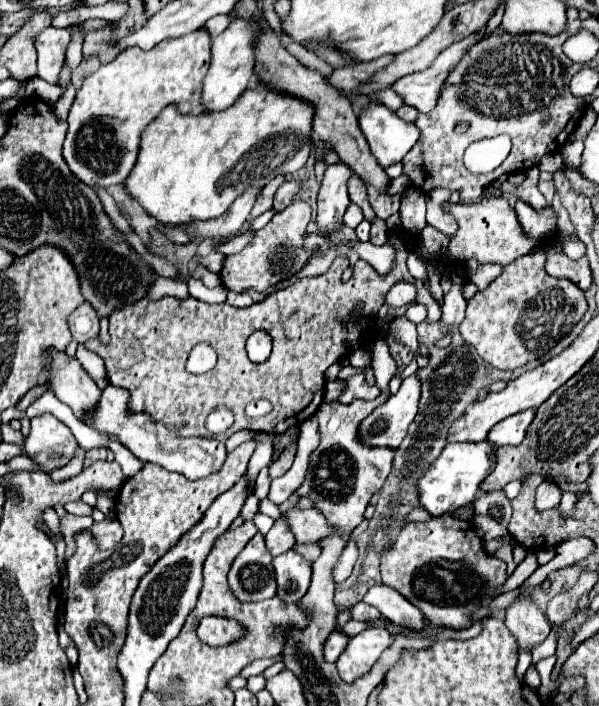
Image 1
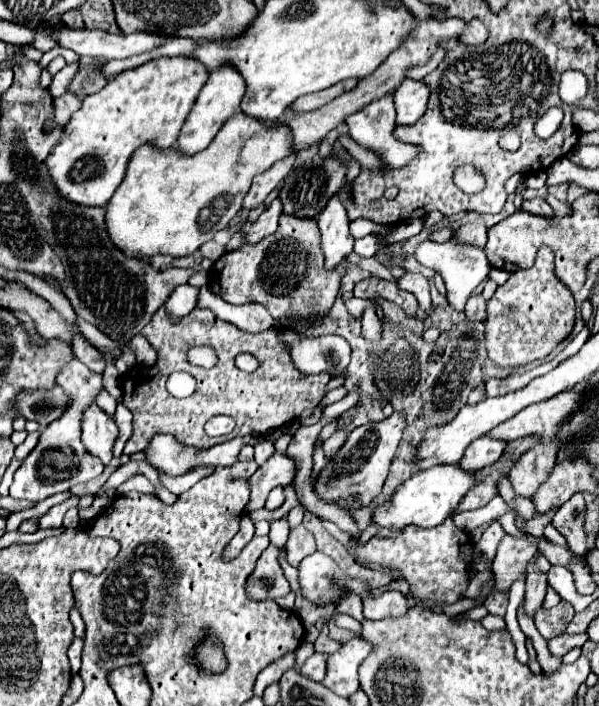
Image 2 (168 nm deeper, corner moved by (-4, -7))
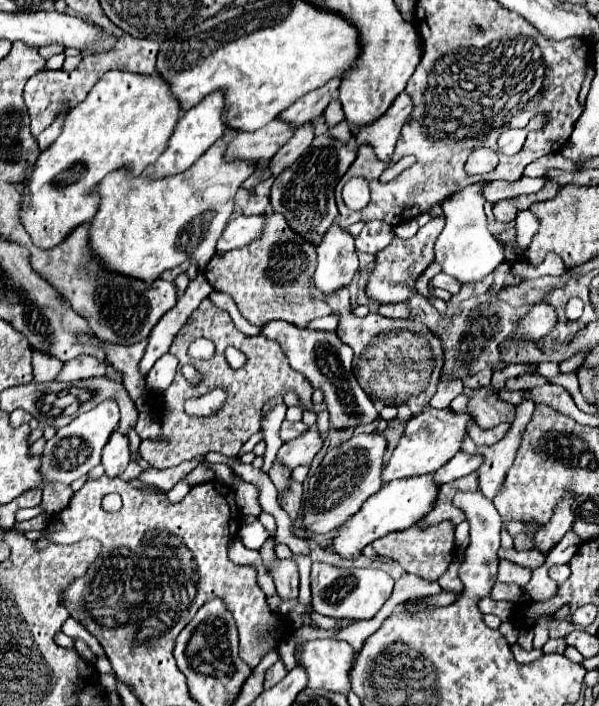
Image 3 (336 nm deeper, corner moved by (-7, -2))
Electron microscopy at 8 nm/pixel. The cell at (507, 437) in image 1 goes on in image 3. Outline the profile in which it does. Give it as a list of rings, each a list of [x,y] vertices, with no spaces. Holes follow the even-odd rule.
[[[458,452],[446,466],[442,466],[440,470],[436,470],[432,478],[434,478],[436,486],[442,486],[446,482],[458,480],[462,476],[468,476],[468,474],[476,472],[480,464],[482,464],[482,456],[470,456],[470,454]]]

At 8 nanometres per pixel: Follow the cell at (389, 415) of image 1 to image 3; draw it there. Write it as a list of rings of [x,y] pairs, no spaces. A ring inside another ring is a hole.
[[[354,434],[342,446],[330,448],[320,468],[316,468],[308,480],[308,490],[300,510],[300,528],[318,536],[338,528],[342,522],[354,516],[360,506],[382,488],[380,474],[384,450],[386,440],[380,434]]]

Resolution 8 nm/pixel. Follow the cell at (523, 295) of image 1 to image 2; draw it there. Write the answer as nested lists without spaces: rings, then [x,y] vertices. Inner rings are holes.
[[[543,247],[537,255],[537,261],[531,269],[513,271],[505,285],[497,287],[495,295],[487,301],[487,317],[485,317],[485,347],[487,355],[497,367],[517,369],[525,367],[533,361],[545,359],[561,341],[565,341],[575,325],[575,299],[573,293],[563,287],[563,283],[553,273],[553,253],[551,249]]]

